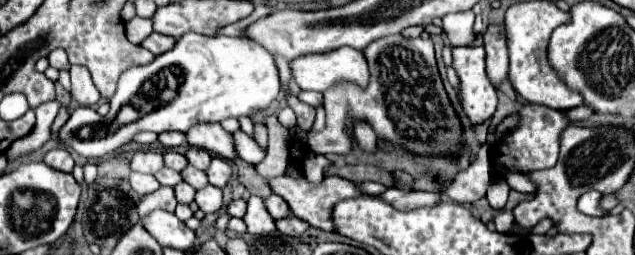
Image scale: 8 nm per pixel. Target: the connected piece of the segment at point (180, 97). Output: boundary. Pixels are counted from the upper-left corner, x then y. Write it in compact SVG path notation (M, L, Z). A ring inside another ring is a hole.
M186 33L176 41L176 47L160 57L156 57L150 65L142 65L136 69L128 69L126 73L120 75L116 93L112 99L116 99L116 105L112 105L114 115L110 113L108 117L100 117L92 107L80 107L76 109L68 123L60 129L60 139L72 147L76 153L88 159L102 159L114 151L118 151L124 143L132 141L134 133L138 131L154 131L154 133L164 133L164 131L182 131L186 133L192 125L200 121L222 121L226 117L240 117L248 115L254 117L260 109L266 109L280 93L280 79L278 79L278 69L274 63L274 57L256 41L248 37L206 37L198 33ZM160 73L170 73L174 85L170 87L176 91L168 103L160 105L158 109L142 115L140 119L118 127L116 131L106 131L102 137L96 137L96 131L100 125L106 129L118 115L118 111L132 101L134 95L140 93L142 83L152 79L154 75ZM82 127L92 129L92 137L80 139L78 131Z

